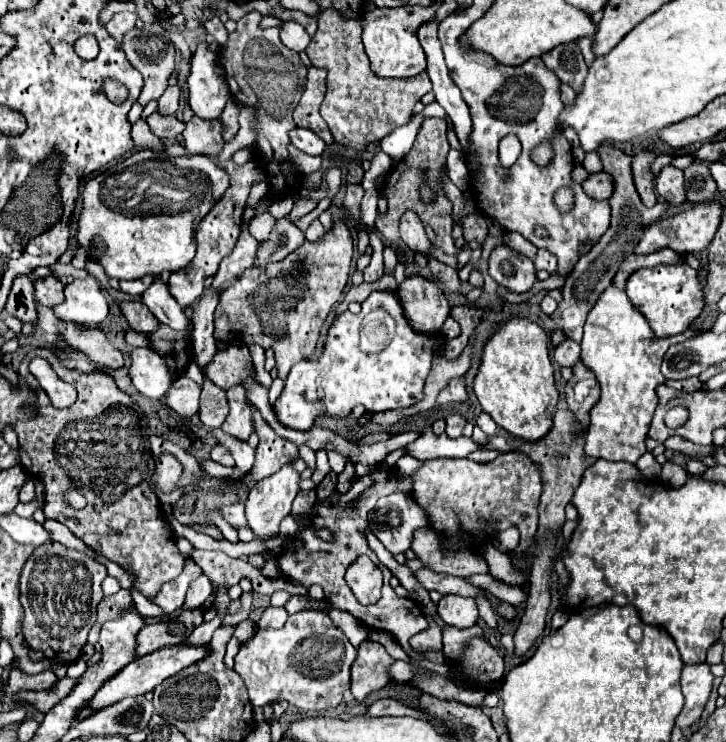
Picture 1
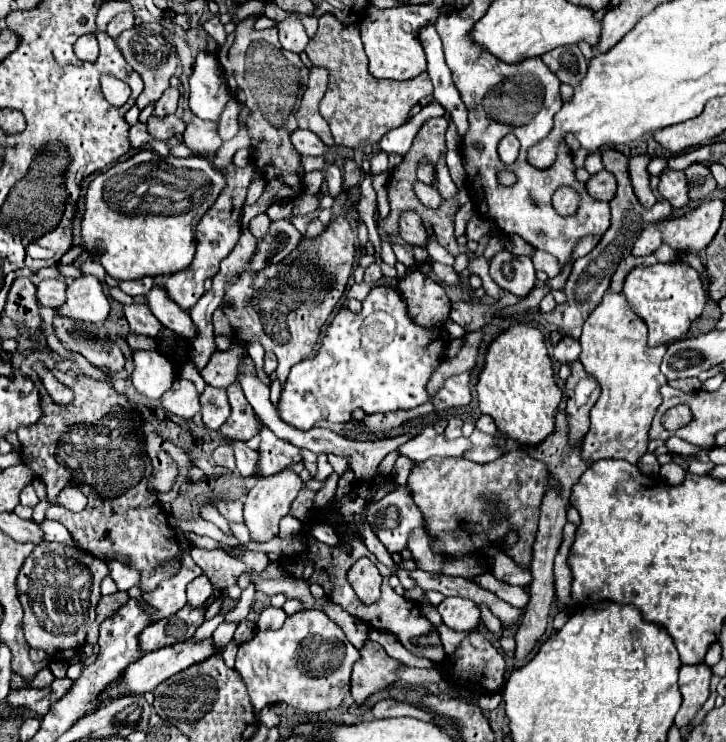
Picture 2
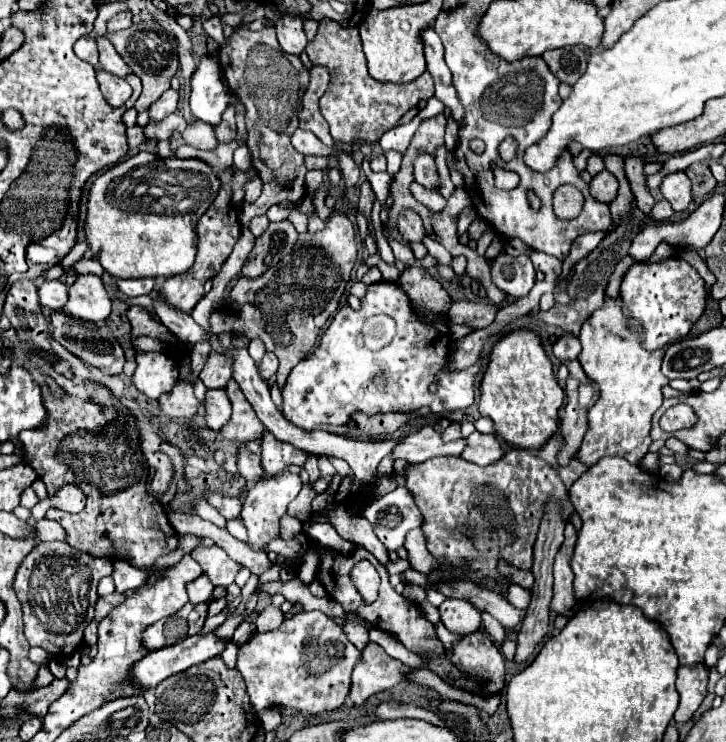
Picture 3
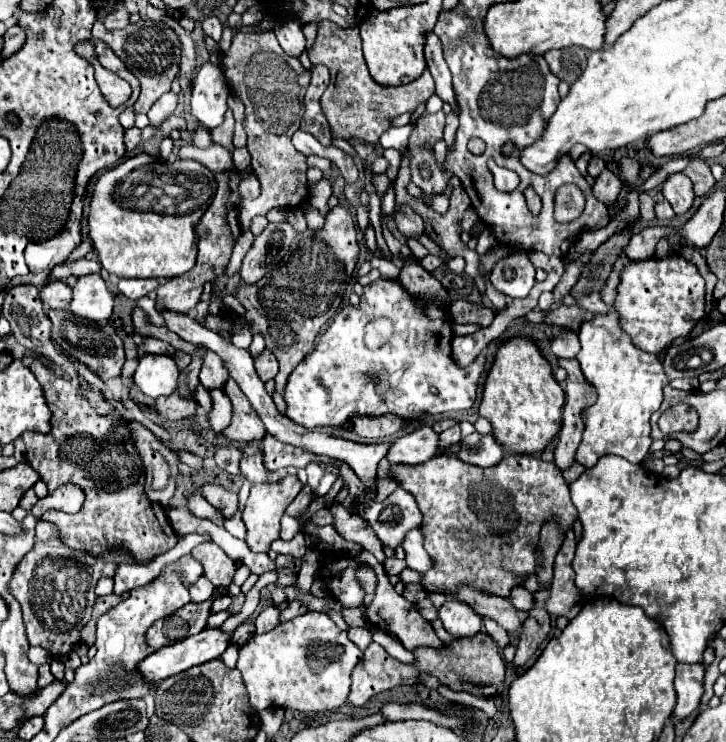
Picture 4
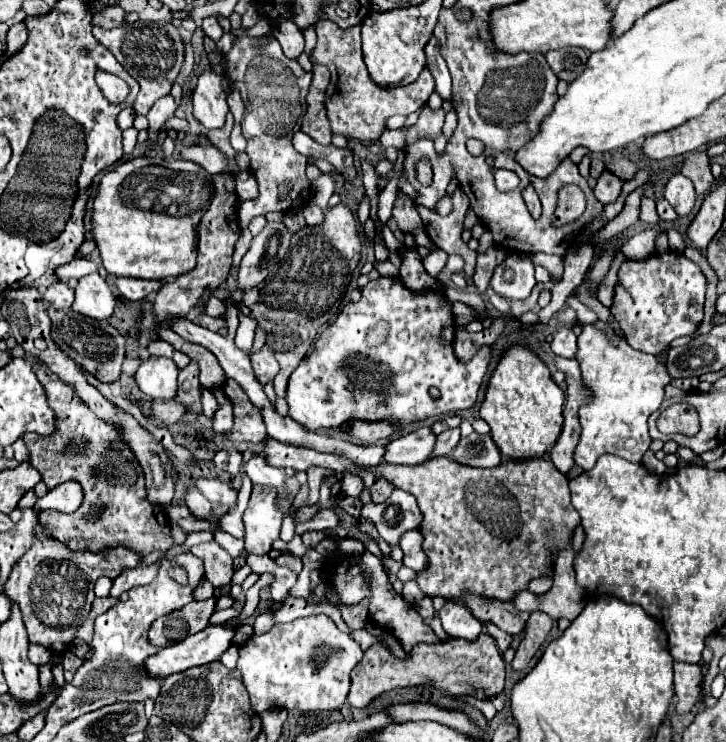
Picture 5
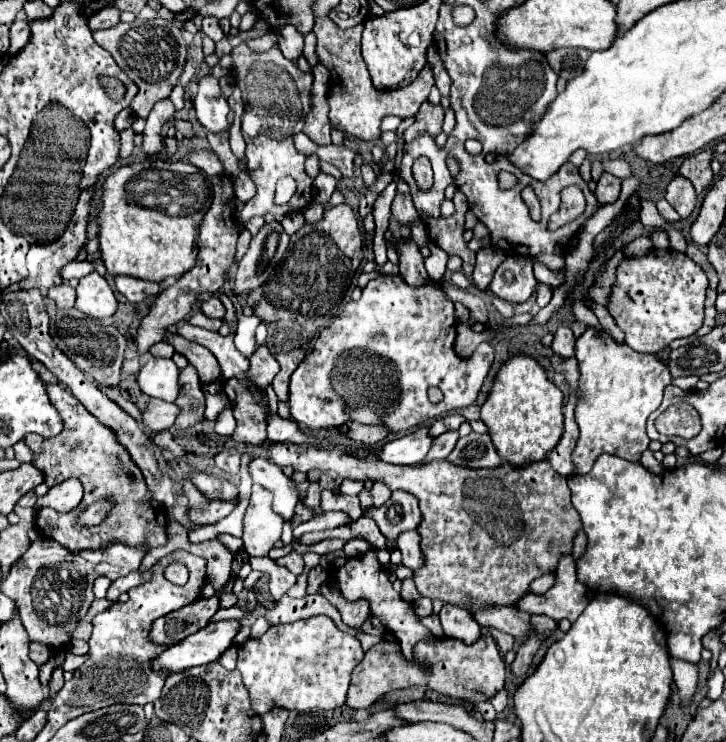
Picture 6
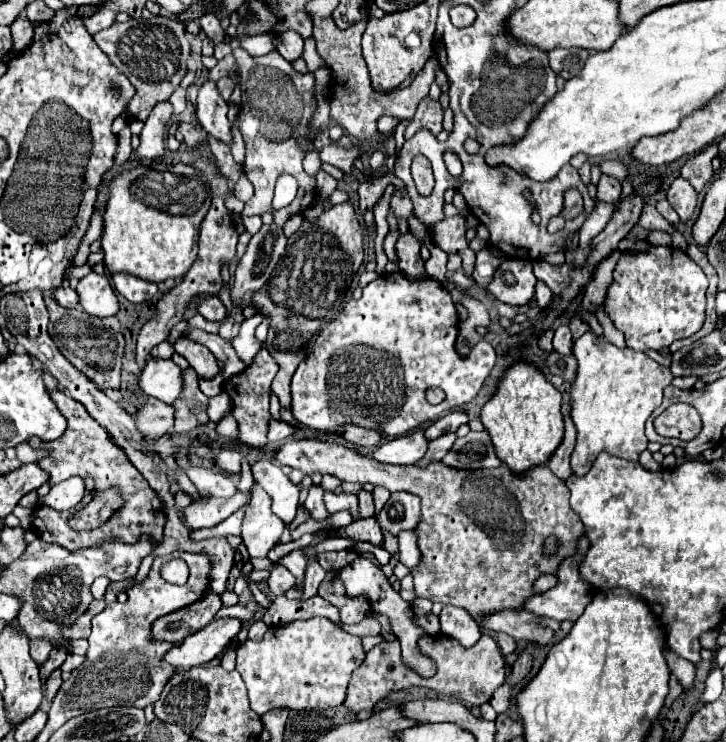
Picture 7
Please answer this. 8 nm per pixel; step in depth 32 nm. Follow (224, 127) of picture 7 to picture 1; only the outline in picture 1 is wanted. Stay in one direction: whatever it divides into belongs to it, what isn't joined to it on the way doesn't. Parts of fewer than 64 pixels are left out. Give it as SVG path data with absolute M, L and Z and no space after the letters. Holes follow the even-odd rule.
M200 44L192 62L190 62L190 76L188 76L188 88L190 88L190 98L188 104L192 112L202 118L202 120L218 120L226 102L230 100L230 90L226 84L226 78L222 76L222 66L218 64L218 56L208 50L208 44Z

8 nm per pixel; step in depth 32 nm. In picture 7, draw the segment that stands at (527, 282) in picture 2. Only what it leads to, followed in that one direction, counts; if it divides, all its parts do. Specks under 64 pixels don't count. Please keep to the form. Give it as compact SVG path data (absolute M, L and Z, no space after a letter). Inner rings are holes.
M506 258L494 272L494 278L486 290L498 302L510 306L524 306L530 304L530 300L534 298L534 286L536 276L532 272L532 262Z

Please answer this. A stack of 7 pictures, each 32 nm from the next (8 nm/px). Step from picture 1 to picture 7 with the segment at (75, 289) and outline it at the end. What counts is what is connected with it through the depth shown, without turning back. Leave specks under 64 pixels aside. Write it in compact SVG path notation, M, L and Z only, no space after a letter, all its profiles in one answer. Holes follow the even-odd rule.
M90 272L88 276L80 278L78 296L80 296L80 308L90 316L106 318L106 316L114 316L120 310L118 296L110 286L106 274Z

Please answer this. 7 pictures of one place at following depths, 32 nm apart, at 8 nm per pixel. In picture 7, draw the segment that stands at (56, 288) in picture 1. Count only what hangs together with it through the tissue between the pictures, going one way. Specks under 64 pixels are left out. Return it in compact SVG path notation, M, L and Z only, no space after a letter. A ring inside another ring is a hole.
M68 284L60 286L60 288L54 292L54 298L56 298L58 304L62 304L64 308L76 308L76 306L78 306L78 294L76 294L76 290L72 290Z

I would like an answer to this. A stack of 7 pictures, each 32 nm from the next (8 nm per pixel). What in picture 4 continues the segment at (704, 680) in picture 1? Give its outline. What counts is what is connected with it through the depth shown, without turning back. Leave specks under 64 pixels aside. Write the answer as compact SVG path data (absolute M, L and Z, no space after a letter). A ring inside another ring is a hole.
M676 664L676 708L678 718L686 718L692 710L698 708L704 694L704 666L702 664Z

